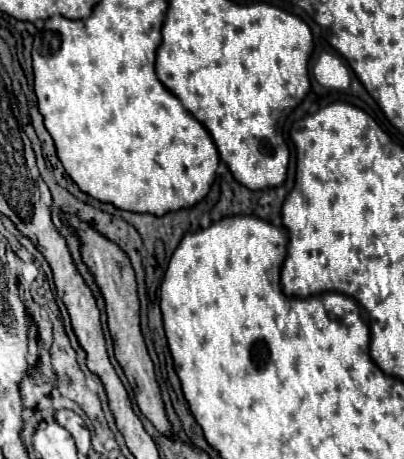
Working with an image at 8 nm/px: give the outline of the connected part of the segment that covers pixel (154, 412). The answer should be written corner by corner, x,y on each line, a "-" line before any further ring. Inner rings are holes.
64,215
64,221
78,231
78,237
82,239
82,259
90,267
90,271
96,277
98,287
102,289
102,295
106,301
106,313
108,313
108,329
110,329
112,341
114,341
114,353
116,353
116,359
122,365
134,393
136,393
138,407
162,435
172,437
172,423
166,417
162,393
160,393
156,373
154,373
154,363
148,355
144,337
140,337
140,303
138,303
138,295
136,295
136,279
134,279
132,265
130,265
126,253
116,243
102,237
90,225
86,225
80,219
70,217
70,215

